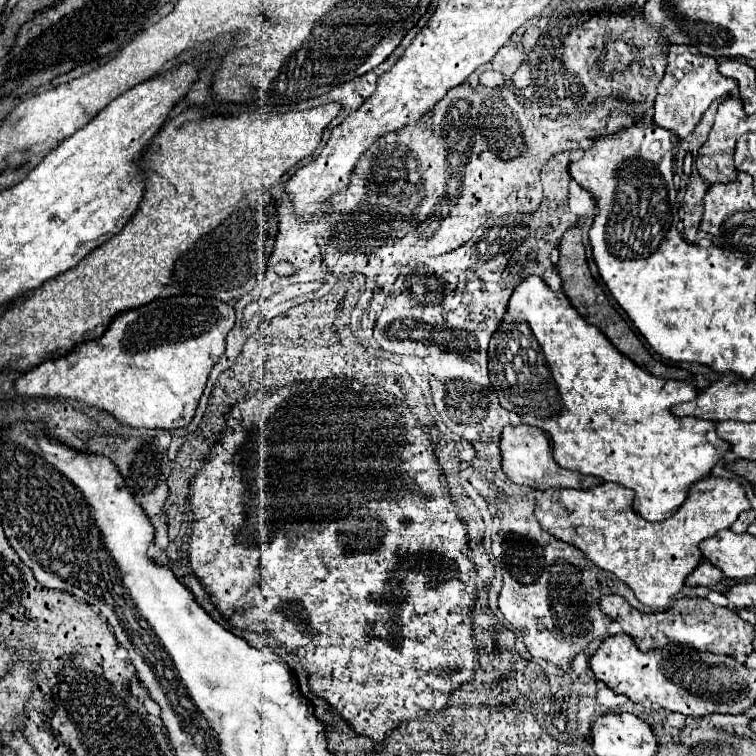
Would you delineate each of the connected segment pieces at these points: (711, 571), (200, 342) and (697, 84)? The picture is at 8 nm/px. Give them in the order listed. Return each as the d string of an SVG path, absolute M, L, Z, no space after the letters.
M709 562L699 564L699 568L695 568L695 572L691 574L691 580L687 580L687 586L715 586L723 580L723 572L719 568L715 568Z
M175 296L155 300L147 306L123 312L113 318L103 338L79 344L59 360L47 360L15 380L15 392L27 398L79 400L111 414L131 428L183 428L195 416L197 402L205 390L207 376L225 352L225 336L235 324L235 310L219 300L201 296Z
M671 44L669 48L669 58L667 58L667 68L665 68L665 78L657 88L657 98L655 98L655 116L653 122L661 128L671 130L679 138L685 138L693 132L709 104L717 98L727 98L731 90L737 88L735 80L725 78L717 70L717 60L711 56L701 54L693 46L679 46Z

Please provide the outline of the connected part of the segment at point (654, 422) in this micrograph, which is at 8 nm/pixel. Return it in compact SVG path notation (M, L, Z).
M529 276L527 280L523 280L523 284L519 284L519 288L515 288L511 300L509 300L509 308L507 308L507 316L503 318L503 324L499 326L499 330L495 332L495 336L491 338L489 344L489 376L491 376L491 384L493 388L499 392L499 402L505 410L515 412L521 416L521 420L529 426L539 426L543 428L551 440L553 440L553 458L559 462L561 468L567 470L575 470L581 474L589 474L589 476L597 476L603 478L607 482L617 482L625 488L631 488L635 492L635 512L639 512L639 516L643 516L649 522L661 522L673 516L673 512L677 512L677 508L687 500L687 492L691 490L691 486L699 480L703 480L705 476L711 474L713 466L717 464L717 460L731 450L731 444L727 444L723 438L719 438L719 434L715 432L715 422L711 420L699 420L693 416L685 416L685 418L677 418L671 408L675 404L681 402L691 402L699 396L699 390L685 382L685 380L663 380L657 378L649 372L645 372L643 368L639 368L635 362L631 362L627 356L623 356L607 338L605 334L597 328L587 324L579 312L571 306L571 302L567 300L567 296L563 292L553 292L539 276Z

